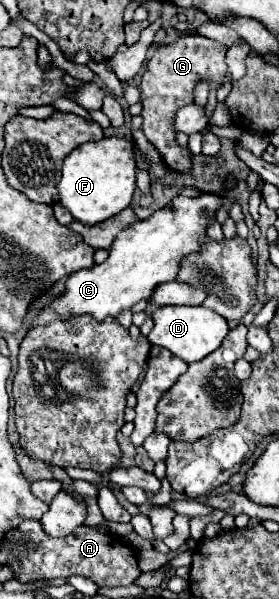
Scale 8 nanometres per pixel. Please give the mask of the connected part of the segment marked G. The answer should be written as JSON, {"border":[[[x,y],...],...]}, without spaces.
{"border":[[[183,34],[179,36],[179,40],[171,42],[171,44],[163,44],[157,46],[151,60],[145,66],[145,72],[141,76],[141,104],[143,104],[143,132],[147,136],[147,140],[161,152],[165,164],[171,170],[177,172],[187,172],[191,168],[191,156],[189,150],[181,148],[175,142],[175,132],[171,132],[171,124],[175,120],[175,114],[179,108],[193,104],[193,92],[195,86],[199,82],[207,82],[207,84],[215,84],[215,86],[223,86],[227,82],[231,82],[231,76],[227,72],[227,64],[225,64],[225,54],[227,54],[227,46],[199,36],[199,34]]]}

